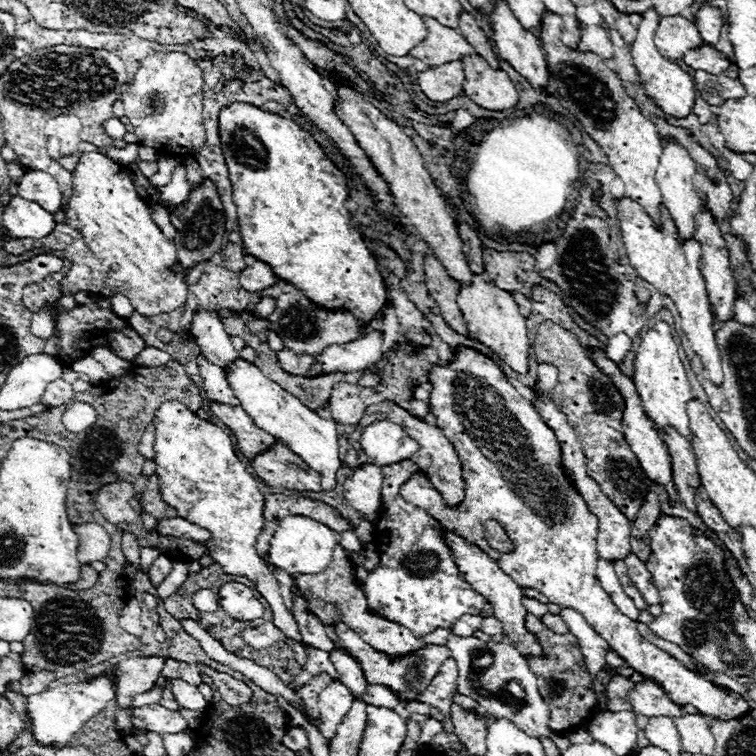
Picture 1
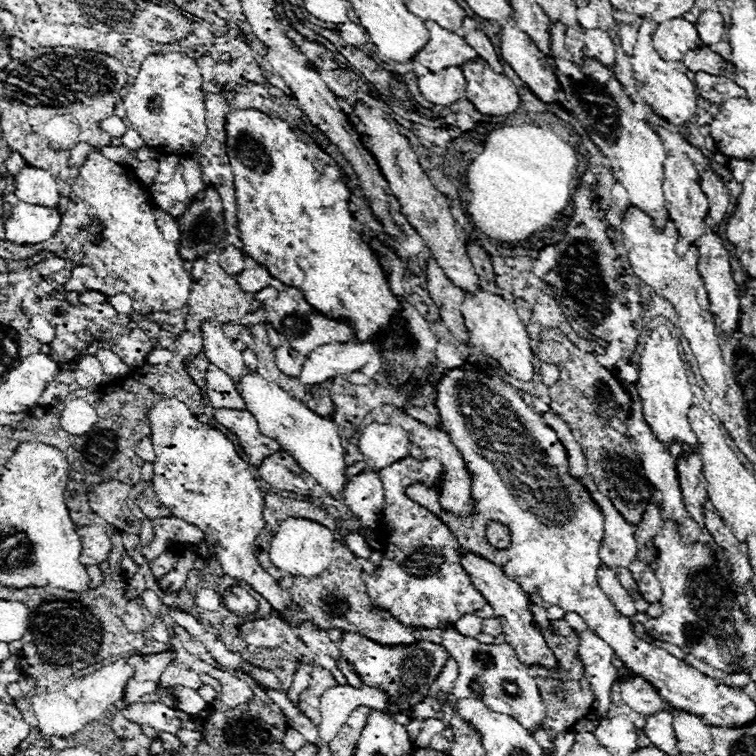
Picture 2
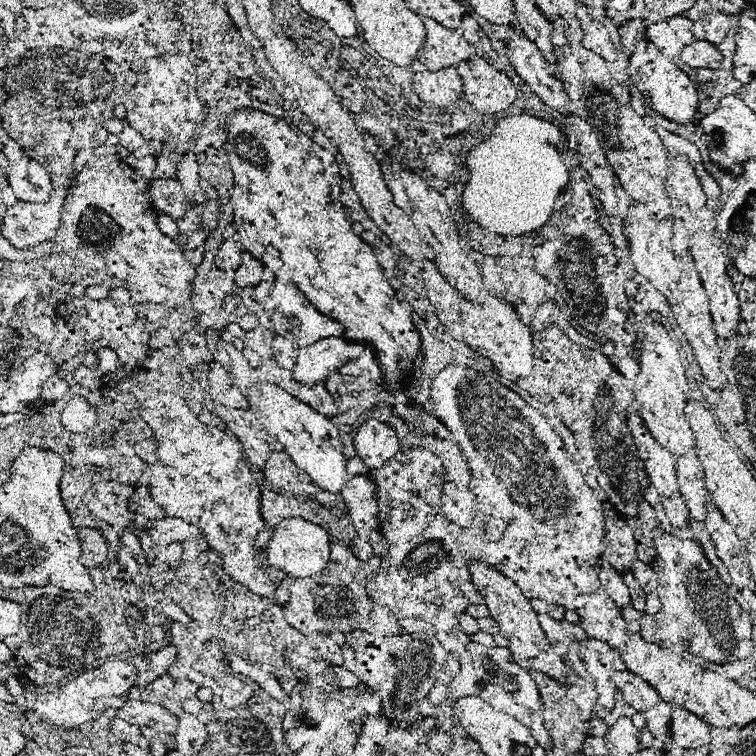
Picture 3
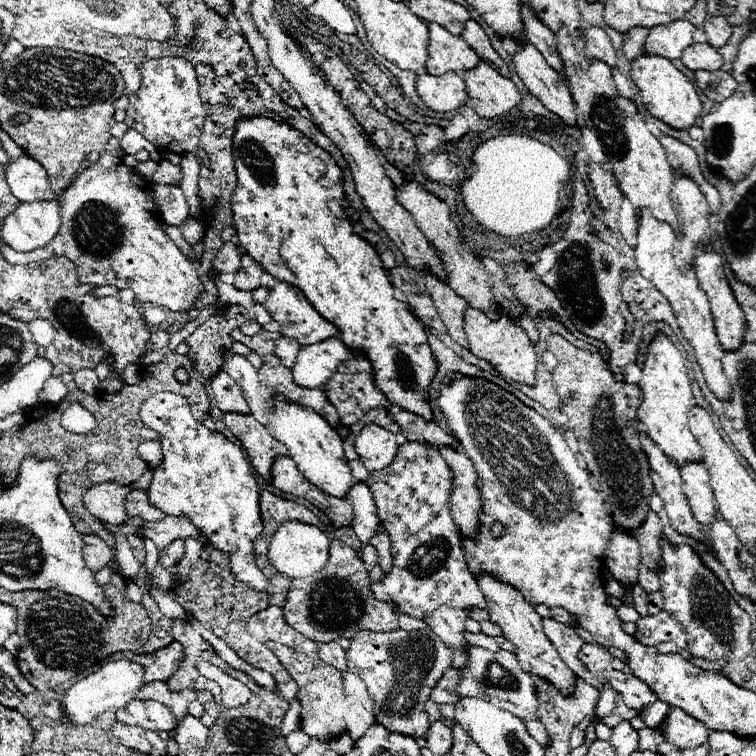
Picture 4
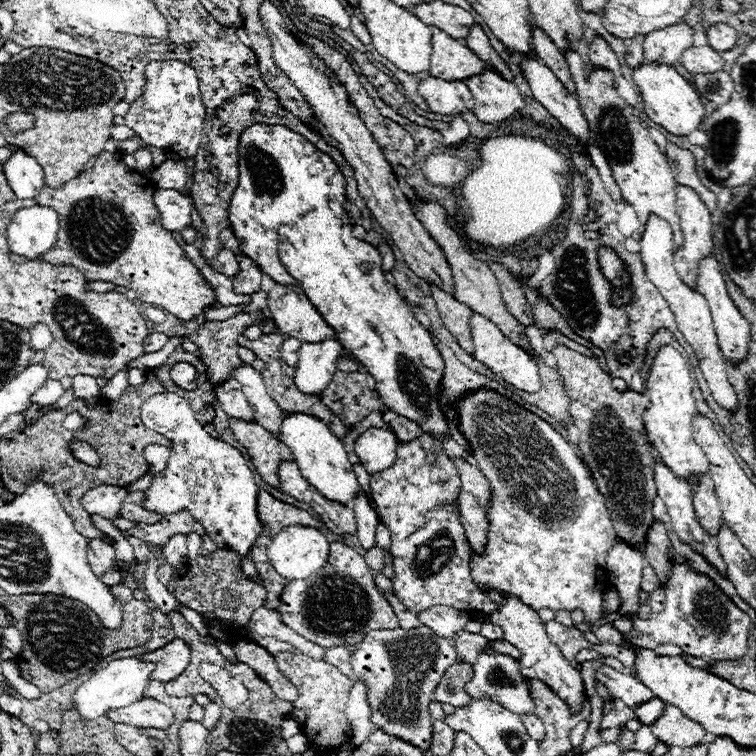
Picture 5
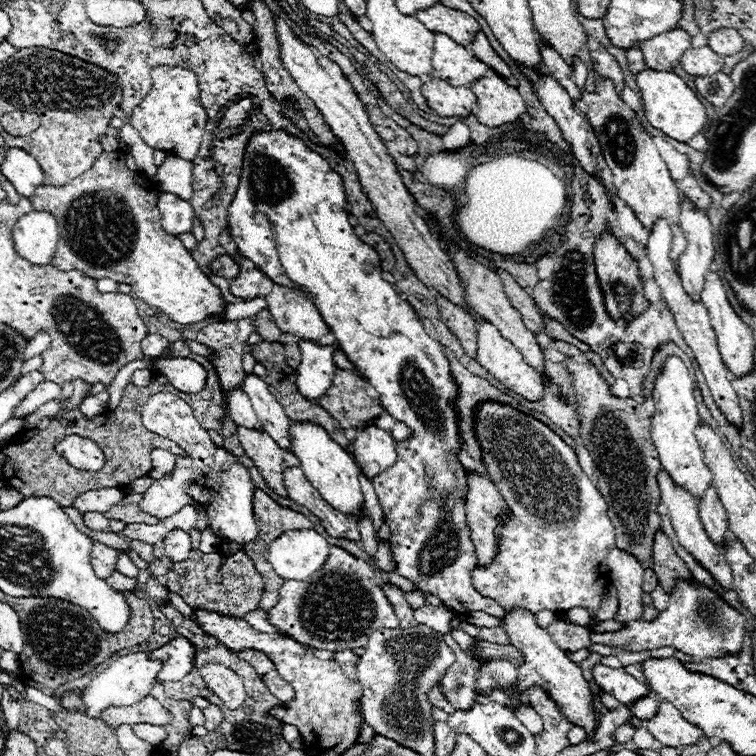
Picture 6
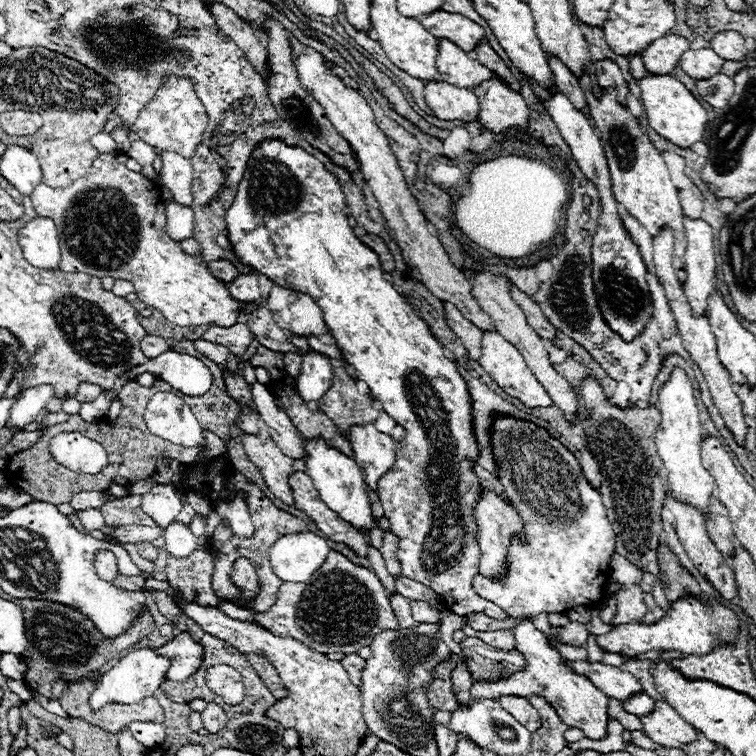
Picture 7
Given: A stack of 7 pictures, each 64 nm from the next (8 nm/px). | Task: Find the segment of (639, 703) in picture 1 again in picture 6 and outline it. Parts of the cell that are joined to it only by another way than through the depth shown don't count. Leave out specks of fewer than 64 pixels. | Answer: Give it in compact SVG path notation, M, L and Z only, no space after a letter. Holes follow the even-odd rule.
M596 664L592 674L594 674L594 680L600 686L600 690L612 694L616 700L620 700L626 706L634 704L636 700L640 700L644 696L650 696L650 690L642 682L638 682L634 676L630 676L628 672L614 670L604 664Z

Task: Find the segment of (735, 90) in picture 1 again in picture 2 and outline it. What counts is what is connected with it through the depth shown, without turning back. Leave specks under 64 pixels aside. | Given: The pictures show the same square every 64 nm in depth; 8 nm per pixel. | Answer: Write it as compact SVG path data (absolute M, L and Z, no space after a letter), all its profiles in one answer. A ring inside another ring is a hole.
M700 72L696 76L696 84L698 84L698 90L704 98L720 104L722 100L726 98L732 98L732 96L746 96L746 90L734 80L734 78L728 78L728 76L702 76L704 72Z

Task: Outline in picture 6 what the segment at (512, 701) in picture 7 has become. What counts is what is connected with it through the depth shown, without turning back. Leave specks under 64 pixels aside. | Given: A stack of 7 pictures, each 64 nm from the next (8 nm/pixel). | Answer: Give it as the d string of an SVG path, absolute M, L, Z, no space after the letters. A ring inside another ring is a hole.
M522 706L518 710L514 710L514 714L522 720L522 724L536 736L542 732L542 718L530 708L530 706Z

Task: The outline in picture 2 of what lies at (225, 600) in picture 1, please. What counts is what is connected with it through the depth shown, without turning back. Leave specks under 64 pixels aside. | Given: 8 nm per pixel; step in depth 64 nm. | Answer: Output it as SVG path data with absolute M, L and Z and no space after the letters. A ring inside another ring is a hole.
M230 586L224 590L222 594L224 598L224 606L230 610L230 612L236 612L240 616L246 616L246 614L254 614L256 612L256 600L242 588L242 586Z

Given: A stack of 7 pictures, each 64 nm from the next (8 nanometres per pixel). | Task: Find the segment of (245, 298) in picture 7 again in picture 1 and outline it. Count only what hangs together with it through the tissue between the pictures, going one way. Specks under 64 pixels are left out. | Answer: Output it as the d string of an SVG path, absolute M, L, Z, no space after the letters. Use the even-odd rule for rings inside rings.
M256 260L252 266L246 266L240 272L240 280L242 280L242 288L246 288L248 292L256 292L274 286L278 282L278 276L272 272L272 268L266 262Z

